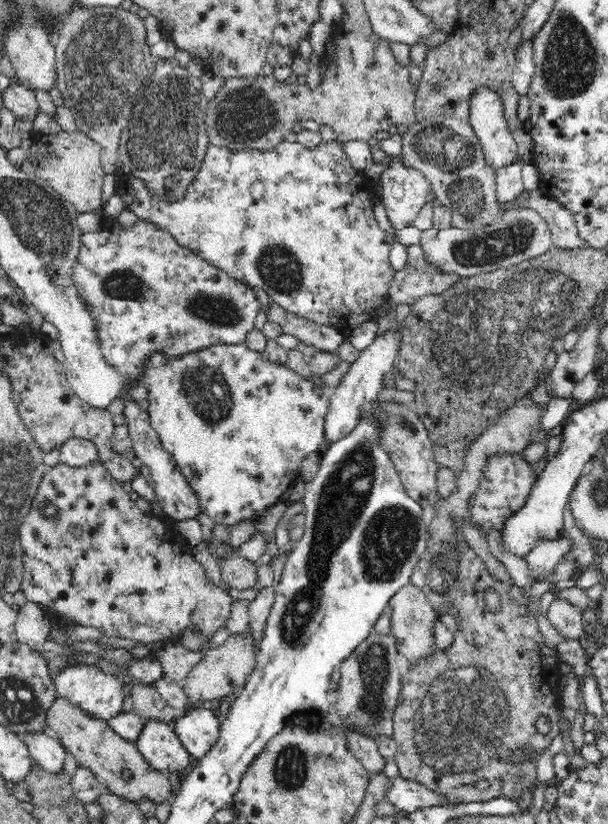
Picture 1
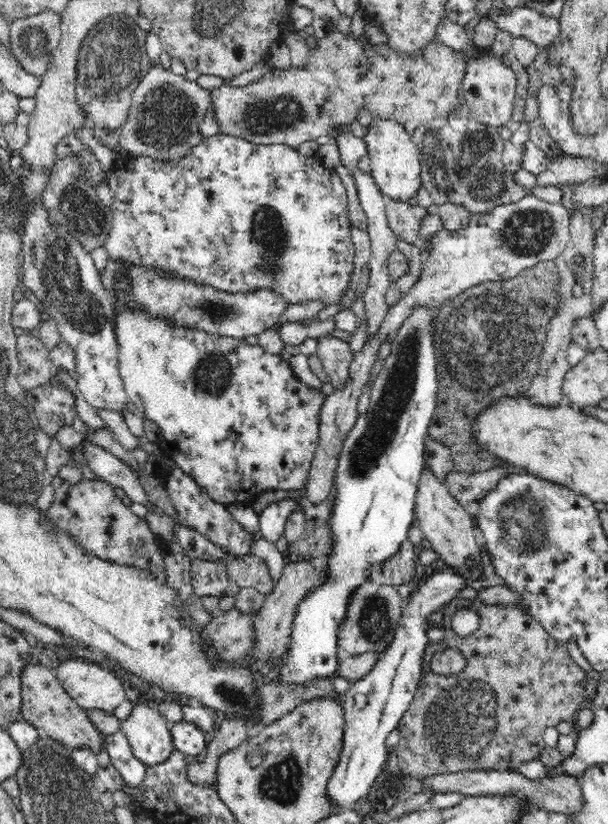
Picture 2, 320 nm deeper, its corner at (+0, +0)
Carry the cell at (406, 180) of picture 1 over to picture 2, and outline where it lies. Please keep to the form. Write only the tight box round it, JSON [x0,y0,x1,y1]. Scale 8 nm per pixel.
[363,119,422,202]

